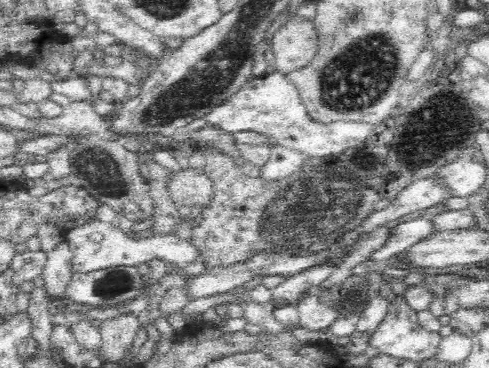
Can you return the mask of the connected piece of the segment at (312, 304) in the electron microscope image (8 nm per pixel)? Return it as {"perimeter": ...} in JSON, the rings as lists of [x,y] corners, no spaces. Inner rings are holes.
{"perimeter":[[[316,291],[306,293],[295,304],[299,311],[299,327],[302,328],[322,331],[322,329],[330,326],[331,319],[335,317],[333,310],[324,308]]]}

